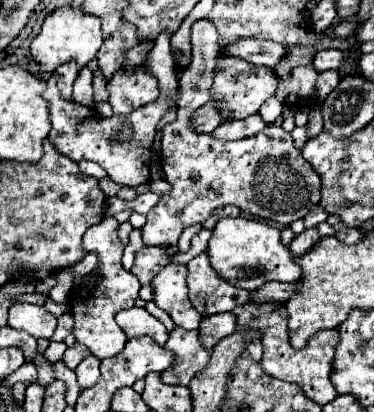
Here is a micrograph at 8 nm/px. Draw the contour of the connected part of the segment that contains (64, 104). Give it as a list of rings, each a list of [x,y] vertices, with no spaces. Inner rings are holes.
[[[52,75],[48,79],[48,87],[44,91],[44,99],[50,103],[50,121],[52,121],[52,129],[48,139],[52,141],[52,145],[66,157],[70,157],[72,161],[82,161],[82,159],[90,159],[96,161],[100,167],[106,169],[108,177],[120,185],[132,185],[138,187],[142,183],[148,183],[148,163],[152,157],[152,143],[156,137],[156,127],[162,119],[164,113],[176,109],[176,103],[172,103],[166,97],[158,97],[156,101],[142,105],[140,109],[134,109],[132,113],[128,113],[126,117],[104,117],[100,115],[94,107],[86,107],[82,103],[76,103],[72,99],[62,99],[60,89],[56,85],[56,77]],[[122,123],[128,123],[134,127],[136,137],[132,137],[128,143],[112,143],[110,139],[116,135],[118,127]]]

